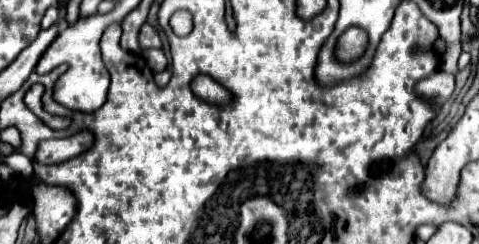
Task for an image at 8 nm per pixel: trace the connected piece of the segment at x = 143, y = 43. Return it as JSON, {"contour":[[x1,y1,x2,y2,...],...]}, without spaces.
{"contour":[[145,23,145,25,141,27,141,31,139,31,139,47,141,47,141,51,151,49,151,47,155,47,155,49,161,47,159,33,157,33,151,25,147,25,147,23]]}

